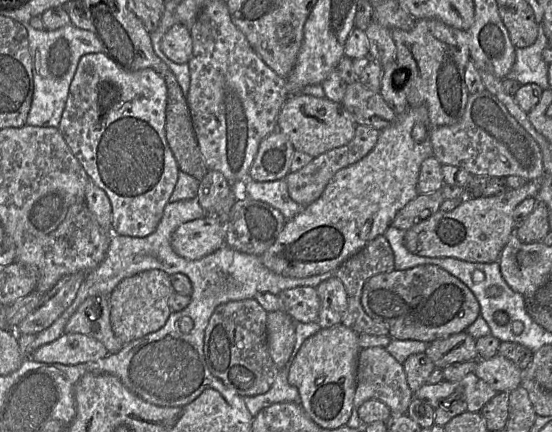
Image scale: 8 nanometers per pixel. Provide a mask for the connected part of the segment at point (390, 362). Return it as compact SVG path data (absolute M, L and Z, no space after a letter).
M369 347L360 350L356 370L356 389L353 410L369 399L382 401L390 409L391 416L407 414L414 393L407 383L403 364L399 363L385 348Z

